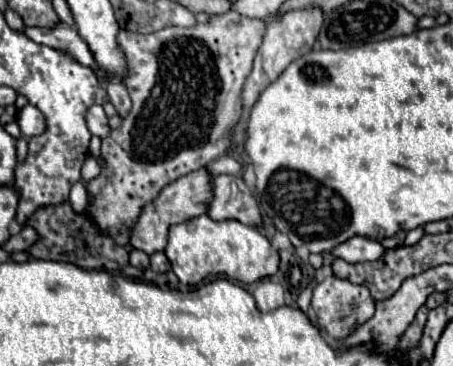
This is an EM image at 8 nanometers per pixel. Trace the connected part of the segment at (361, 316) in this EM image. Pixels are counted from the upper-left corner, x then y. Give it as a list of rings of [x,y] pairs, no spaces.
[[[336,276],[324,278],[312,294],[312,308],[316,312],[316,324],[332,338],[346,338],[350,336],[356,326],[364,324],[374,314],[374,298],[370,296],[366,286],[352,284],[348,280],[340,280]]]

